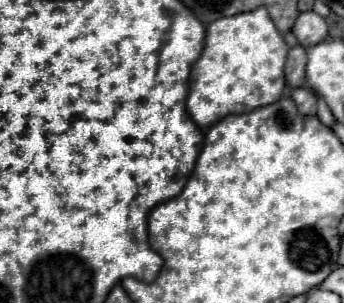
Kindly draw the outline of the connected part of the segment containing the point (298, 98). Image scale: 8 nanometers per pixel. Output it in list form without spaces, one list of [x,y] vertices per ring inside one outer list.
[[[306,86],[294,88],[290,96],[302,114],[316,114],[316,96],[310,88],[306,88]]]

